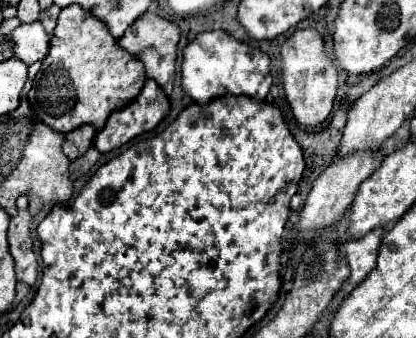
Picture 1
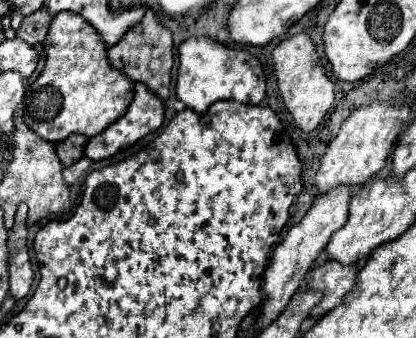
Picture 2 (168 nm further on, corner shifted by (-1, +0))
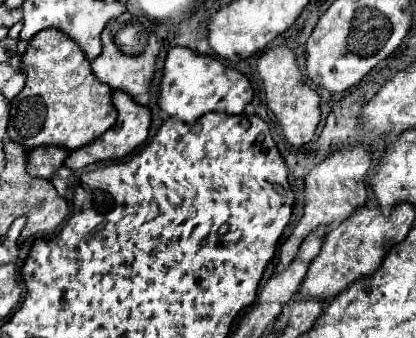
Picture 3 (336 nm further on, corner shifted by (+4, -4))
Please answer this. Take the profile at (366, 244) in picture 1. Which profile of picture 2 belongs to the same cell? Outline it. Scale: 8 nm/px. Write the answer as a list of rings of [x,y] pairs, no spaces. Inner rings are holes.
[[[327,260],[323,266],[315,268],[311,272],[311,282],[307,282],[307,286],[325,292],[325,296],[315,306],[311,316],[321,316],[321,314],[329,312],[331,308],[339,306],[343,302],[343,296],[355,288],[357,272],[359,272],[357,262],[345,266],[337,260]]]

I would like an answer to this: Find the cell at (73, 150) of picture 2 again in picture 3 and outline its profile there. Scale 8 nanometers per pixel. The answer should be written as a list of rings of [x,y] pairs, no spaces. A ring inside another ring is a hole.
[[[38,146],[28,150],[28,174],[34,178],[50,180],[52,174],[64,164],[68,150],[58,146]]]

